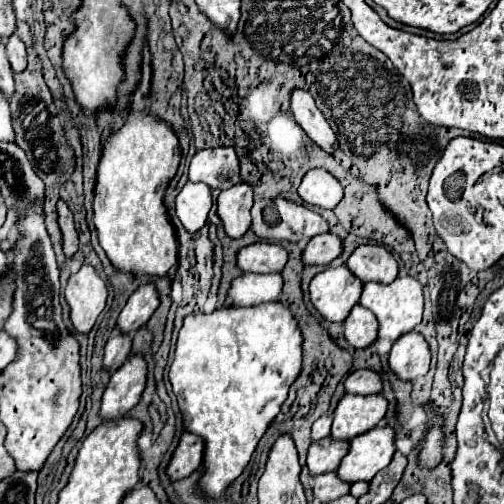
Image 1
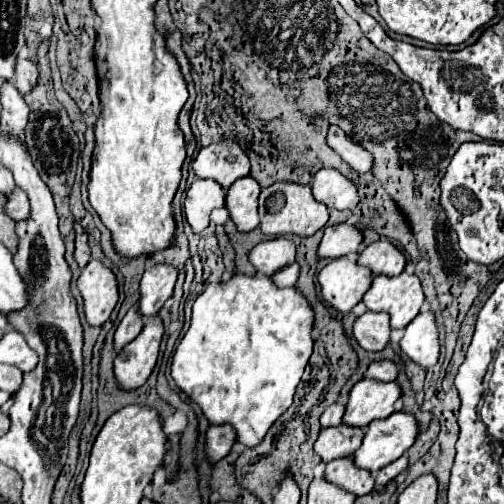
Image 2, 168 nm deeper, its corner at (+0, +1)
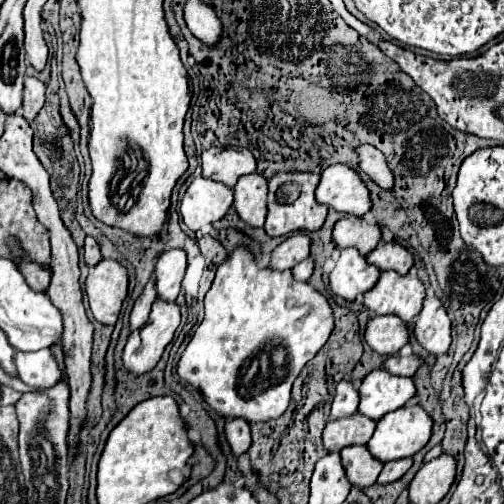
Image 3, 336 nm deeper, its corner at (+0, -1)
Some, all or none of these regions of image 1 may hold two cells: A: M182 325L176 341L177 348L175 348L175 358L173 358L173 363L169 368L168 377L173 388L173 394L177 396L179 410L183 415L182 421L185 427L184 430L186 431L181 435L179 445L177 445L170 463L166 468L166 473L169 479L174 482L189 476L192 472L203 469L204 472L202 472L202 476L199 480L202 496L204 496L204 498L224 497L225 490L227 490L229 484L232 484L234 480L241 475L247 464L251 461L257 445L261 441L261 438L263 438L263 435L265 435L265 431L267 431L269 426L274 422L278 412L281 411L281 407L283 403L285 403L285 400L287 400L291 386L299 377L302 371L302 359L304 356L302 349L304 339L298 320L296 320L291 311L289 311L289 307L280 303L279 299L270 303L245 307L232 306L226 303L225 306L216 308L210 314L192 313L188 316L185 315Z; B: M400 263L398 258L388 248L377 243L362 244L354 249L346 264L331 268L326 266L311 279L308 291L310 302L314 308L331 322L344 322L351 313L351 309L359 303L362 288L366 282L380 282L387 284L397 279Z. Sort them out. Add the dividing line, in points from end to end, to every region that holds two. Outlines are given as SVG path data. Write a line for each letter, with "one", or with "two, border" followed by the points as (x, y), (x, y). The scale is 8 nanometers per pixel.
A: two, border (186, 431), (196, 433), (204, 442), (201, 468)
B: two, border (346, 264), (354, 274), (363, 284)

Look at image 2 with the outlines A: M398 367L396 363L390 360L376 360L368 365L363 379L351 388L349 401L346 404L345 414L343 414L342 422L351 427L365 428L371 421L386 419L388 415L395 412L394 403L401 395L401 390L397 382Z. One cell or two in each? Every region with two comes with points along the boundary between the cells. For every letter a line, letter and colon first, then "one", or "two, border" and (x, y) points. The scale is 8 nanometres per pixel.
A: two, border (363, 378), (371, 378), (383, 382), (394, 381)

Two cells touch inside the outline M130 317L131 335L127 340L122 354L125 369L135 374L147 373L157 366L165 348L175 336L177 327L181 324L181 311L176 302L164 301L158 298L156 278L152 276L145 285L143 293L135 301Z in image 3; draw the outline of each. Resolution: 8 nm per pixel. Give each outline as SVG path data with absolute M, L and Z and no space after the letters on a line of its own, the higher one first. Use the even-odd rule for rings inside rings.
M152 276L149 282L145 285L143 293L135 301L130 317L130 331L135 331L140 329L141 326L145 326L147 320L149 320L149 315L151 313L151 308L154 301L158 299L157 288L156 288L156 278Z
M161 298L156 299L145 326L129 335L122 354L125 369L131 373L143 374L155 368L163 351L174 338L179 324L179 305Z

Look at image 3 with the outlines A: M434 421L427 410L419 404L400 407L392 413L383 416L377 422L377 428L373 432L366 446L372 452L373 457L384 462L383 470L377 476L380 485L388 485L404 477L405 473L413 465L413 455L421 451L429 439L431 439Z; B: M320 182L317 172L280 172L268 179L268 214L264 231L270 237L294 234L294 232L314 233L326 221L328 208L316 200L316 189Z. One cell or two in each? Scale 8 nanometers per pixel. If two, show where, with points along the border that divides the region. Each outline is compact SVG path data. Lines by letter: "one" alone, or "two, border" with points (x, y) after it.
A: two, border (411, 457), (396, 458), (384, 462)
B: one

